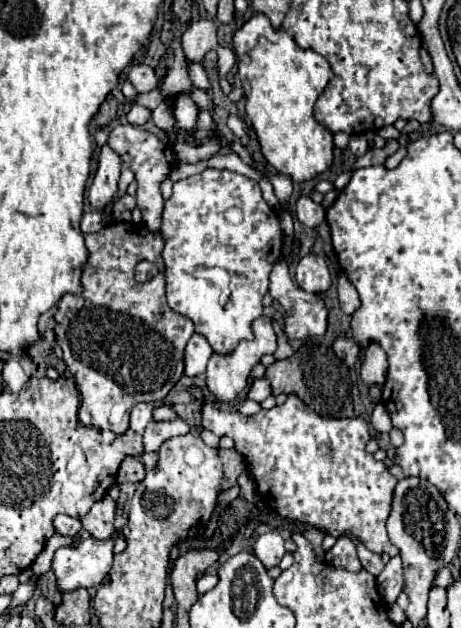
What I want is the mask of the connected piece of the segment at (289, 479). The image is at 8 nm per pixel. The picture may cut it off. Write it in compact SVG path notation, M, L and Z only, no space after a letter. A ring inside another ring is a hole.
M189 387L189 393L201 401L201 427L213 431L217 437L227 435L235 441L235 449L245 457L247 469L257 483L257 491L261 493L265 505L275 509L281 517L301 521L313 525L327 535L341 537L347 531L353 533L369 551L373 553L389 553L395 557L399 549L389 541L385 521L391 511L391 499L397 479L387 471L381 461L375 461L371 453L367 453L365 443L369 441L369 423L361 417L349 419L323 419L315 411L311 411L297 395L289 395L283 405L275 405L271 409L261 409L255 415L243 415L239 411L221 411L217 409L199 387ZM285 453L281 465L277 455Z

